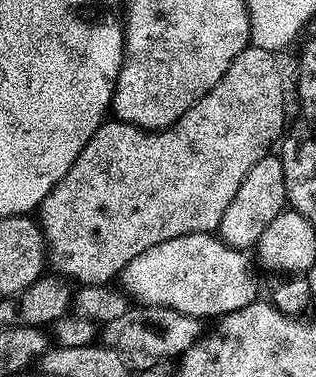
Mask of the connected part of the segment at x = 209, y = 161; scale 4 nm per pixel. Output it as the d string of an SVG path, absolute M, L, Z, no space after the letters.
M250 44L249 48L244 49L239 55L235 55L235 59L231 63L231 67L227 67L223 79L219 79L219 83L215 83L215 87L211 87L211 91L207 91L207 95L203 95L203 99L199 99L199 103L195 103L187 111L183 111L183 115L174 125L169 125L165 129L150 131L140 129L138 125L132 125L126 121L116 119L102 121L95 131L95 135L91 135L91 139L87 139L83 151L79 151L75 163L71 163L71 167L63 175L63 179L59 179L59 183L55 183L53 190L41 200L39 226L42 236L45 237L48 268L58 278L68 279L70 282L77 281L73 283L78 286L104 285L112 282L121 270L125 269L127 263L131 259L135 259L135 255L139 255L159 243L167 243L167 239L175 239L179 235L191 235L192 233L213 233L217 224L223 219L223 211L227 211L227 203L231 203L231 199L235 199L235 191L239 191L239 183L243 183L243 179L247 179L251 167L255 167L255 163L259 163L259 159L263 159L272 150L269 148L276 143L277 136L285 129L285 81L281 78L281 69L277 66L277 59L267 50Z

